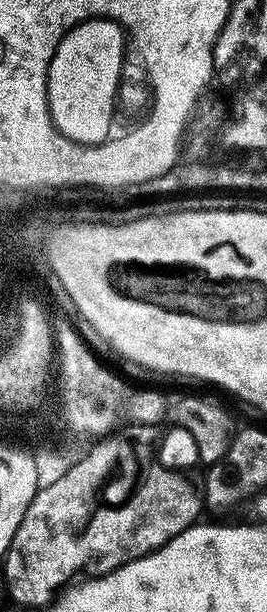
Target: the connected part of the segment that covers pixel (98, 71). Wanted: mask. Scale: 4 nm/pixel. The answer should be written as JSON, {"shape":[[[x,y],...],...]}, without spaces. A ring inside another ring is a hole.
{"shape":[[[90,19],[78,27],[73,27],[60,41],[56,53],[48,69],[46,82],[46,96],[50,106],[50,116],[58,131],[73,143],[93,145],[104,143],[111,138],[110,126],[114,123],[114,99],[119,98],[118,83],[121,81],[121,71],[128,43],[124,32],[117,23],[109,19]]]}

